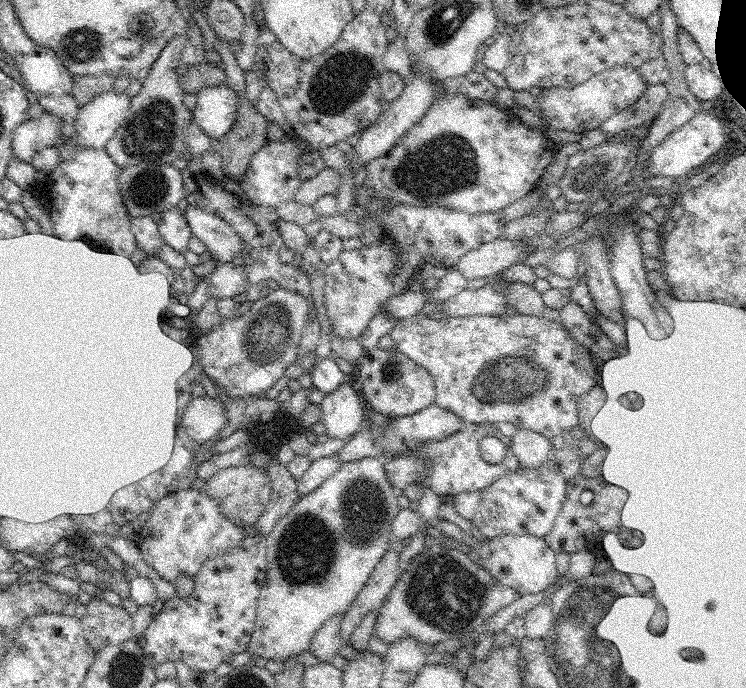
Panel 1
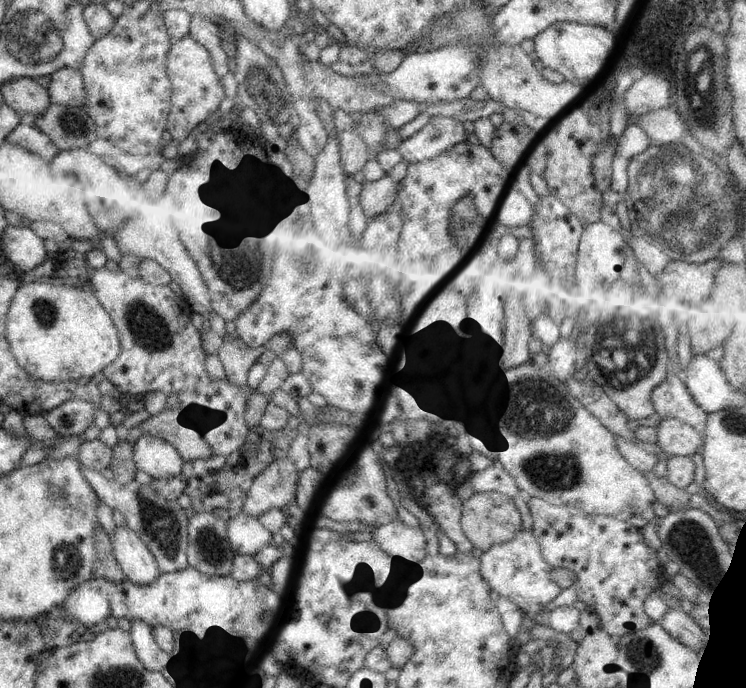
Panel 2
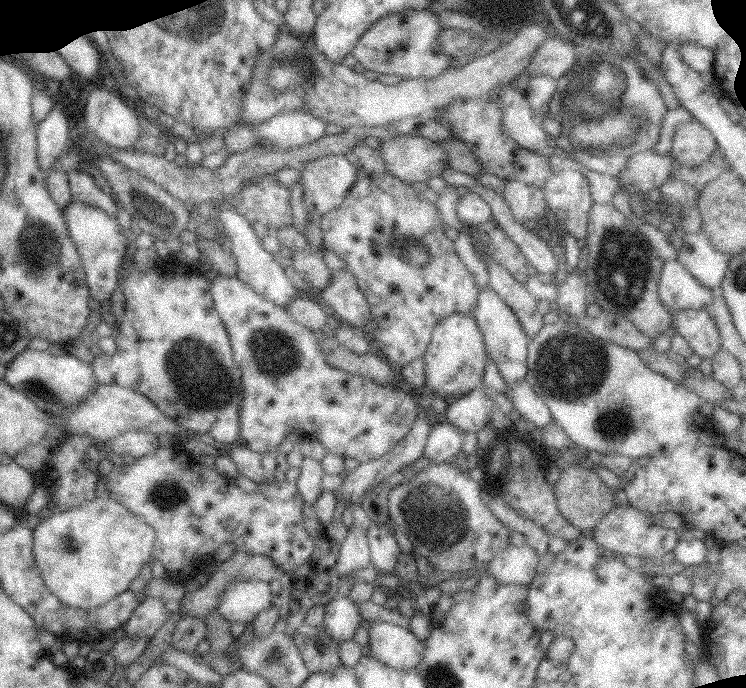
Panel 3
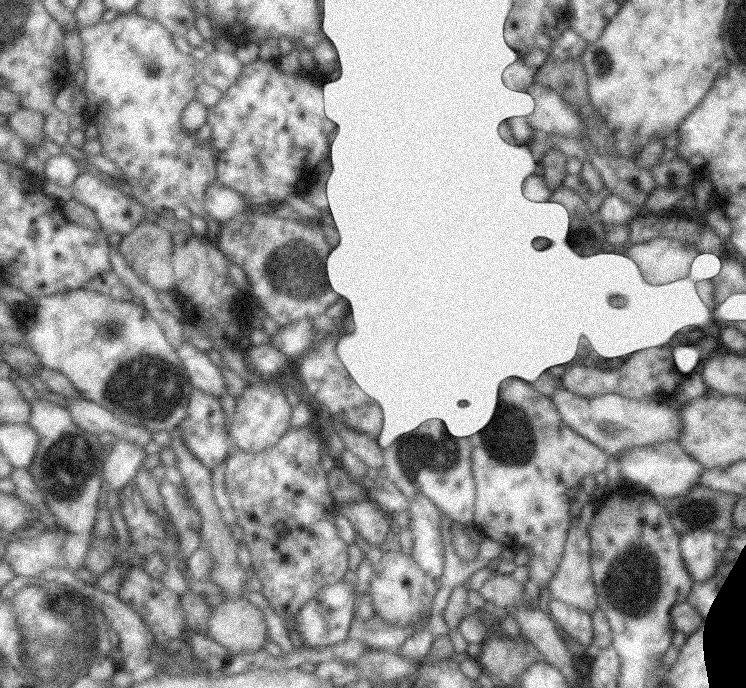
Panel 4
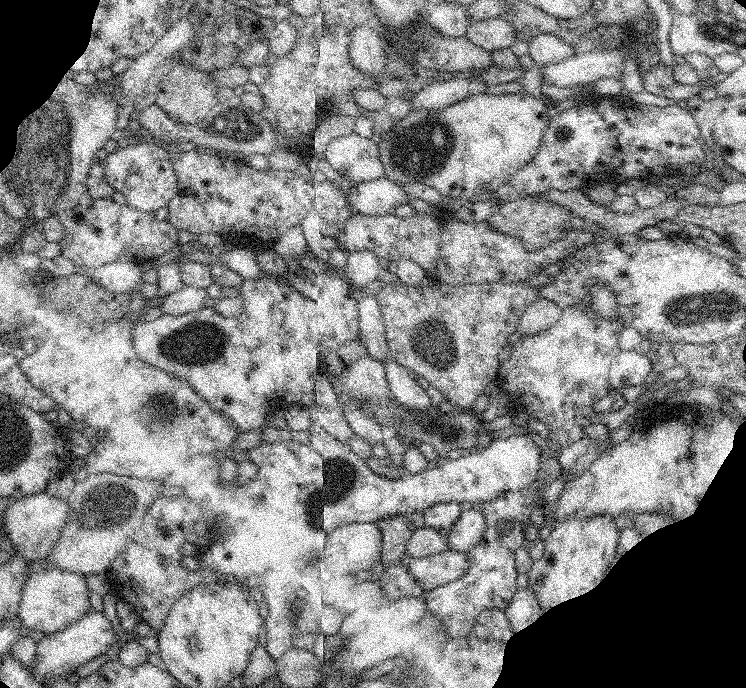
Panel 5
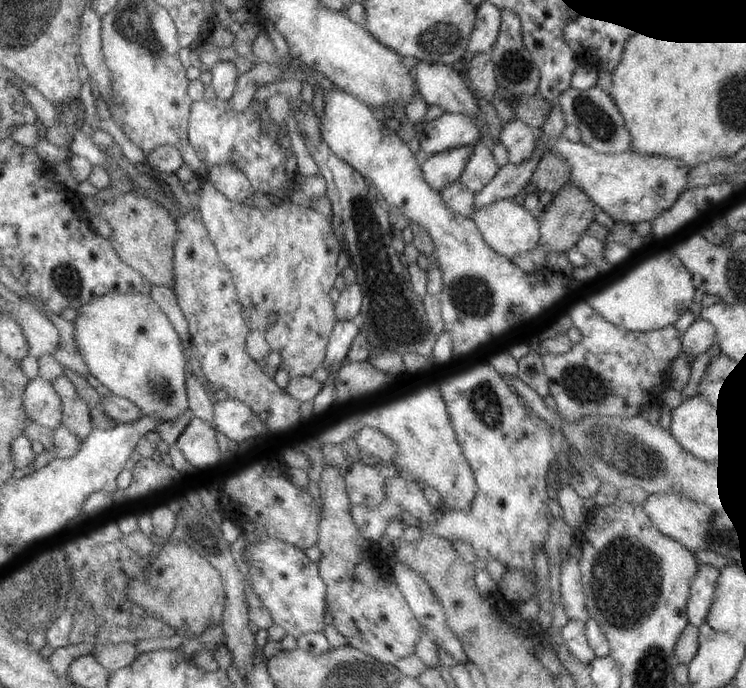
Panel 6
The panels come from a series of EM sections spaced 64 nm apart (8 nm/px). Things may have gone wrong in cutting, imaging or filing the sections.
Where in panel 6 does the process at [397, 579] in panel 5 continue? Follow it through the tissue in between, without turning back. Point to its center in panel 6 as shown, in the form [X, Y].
[519, 141]

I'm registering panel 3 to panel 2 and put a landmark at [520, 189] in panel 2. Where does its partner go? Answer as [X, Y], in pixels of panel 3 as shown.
[463, 191]

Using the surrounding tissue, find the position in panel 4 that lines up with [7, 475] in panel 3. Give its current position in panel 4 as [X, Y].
[720, 380]

